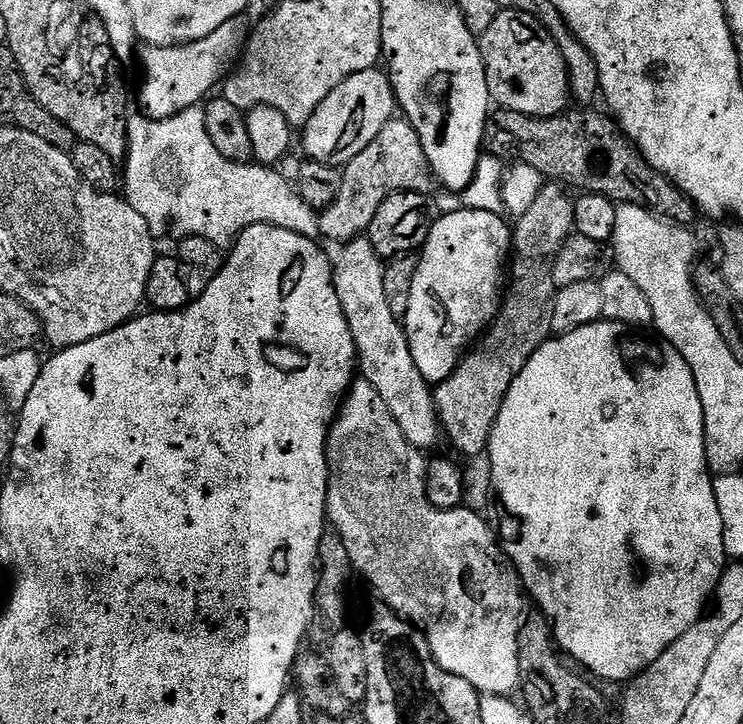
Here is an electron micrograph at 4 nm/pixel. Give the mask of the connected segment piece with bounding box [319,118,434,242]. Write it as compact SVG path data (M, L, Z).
M393 118L380 131L378 138L362 150L346 165L342 171L342 190L338 190L338 198L319 213L320 236L328 240L347 242L363 237L367 233L370 222L374 222L374 214L386 198L395 192L431 193L434 177L432 167L428 165L426 150L422 150L422 142L414 130L414 126L403 118Z

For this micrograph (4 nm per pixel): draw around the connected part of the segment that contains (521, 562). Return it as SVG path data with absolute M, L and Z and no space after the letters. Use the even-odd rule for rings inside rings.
M601 318L578 330L553 335L533 354L530 362L526 362L518 378L514 378L494 422L486 449L488 464L492 467L492 488L500 503L498 540L523 591L532 595L533 602L537 604L535 607L550 621L551 634L561 653L569 652L582 667L593 672L593 677L623 682L631 681L649 668L705 615L704 603L707 600L709 603L726 564L724 528L718 514L718 502L714 498L714 476L706 458L704 411L694 374L674 345L659 335L643 334L629 324Z

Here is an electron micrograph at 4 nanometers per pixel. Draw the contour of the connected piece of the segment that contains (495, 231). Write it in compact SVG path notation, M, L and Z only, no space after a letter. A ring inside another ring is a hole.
M461 207L459 211L448 212L433 223L416 262L410 306L402 317L410 354L414 354L414 366L418 366L418 374L422 374L422 378L432 386L441 384L450 378L450 374L454 374L473 341L495 320L500 311L502 289L506 284L506 265L510 260L513 229L503 215L466 207Z

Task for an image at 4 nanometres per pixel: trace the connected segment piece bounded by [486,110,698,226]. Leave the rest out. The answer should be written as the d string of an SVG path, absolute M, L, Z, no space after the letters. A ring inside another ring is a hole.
M496 110L491 113L486 148L493 157L517 156L521 165L540 172L541 177L563 182L581 193L593 192L615 200L617 205L636 204L681 226L688 226L698 209L687 194L663 172L656 172L636 145L607 111L565 110L557 116L527 116Z

